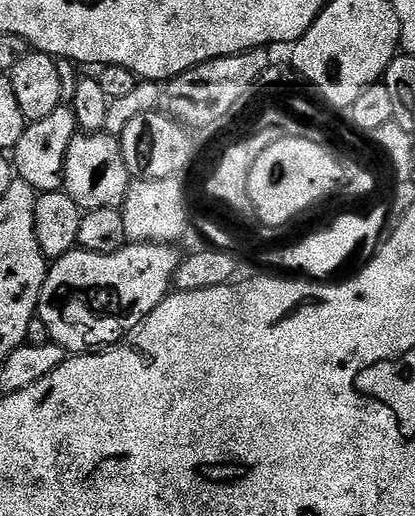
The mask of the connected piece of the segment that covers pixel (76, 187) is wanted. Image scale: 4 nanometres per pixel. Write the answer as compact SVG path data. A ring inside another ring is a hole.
M107 132L83 133L76 135L73 143L69 143L63 168L63 189L80 209L119 209L127 198L132 180L129 167L125 167L125 155L119 146L118 136Z

